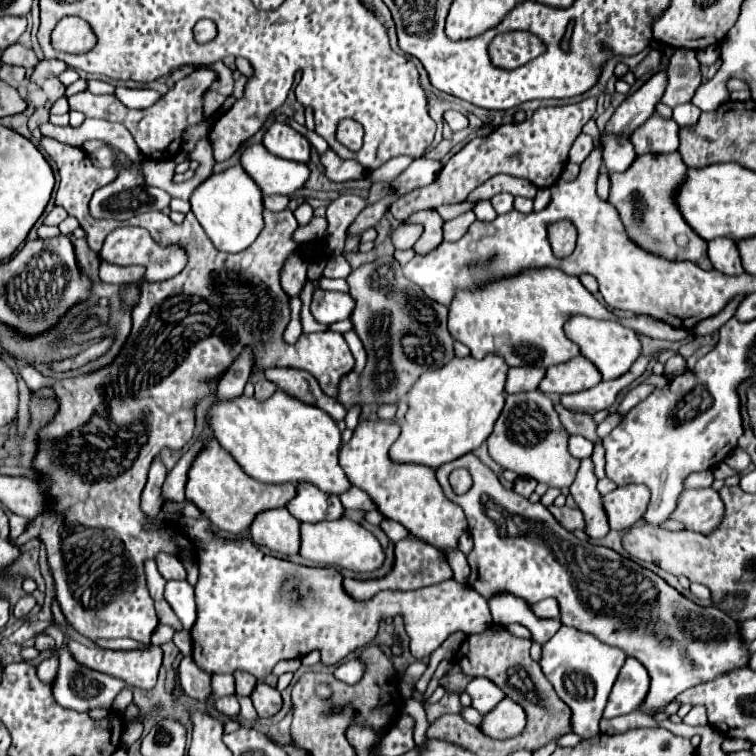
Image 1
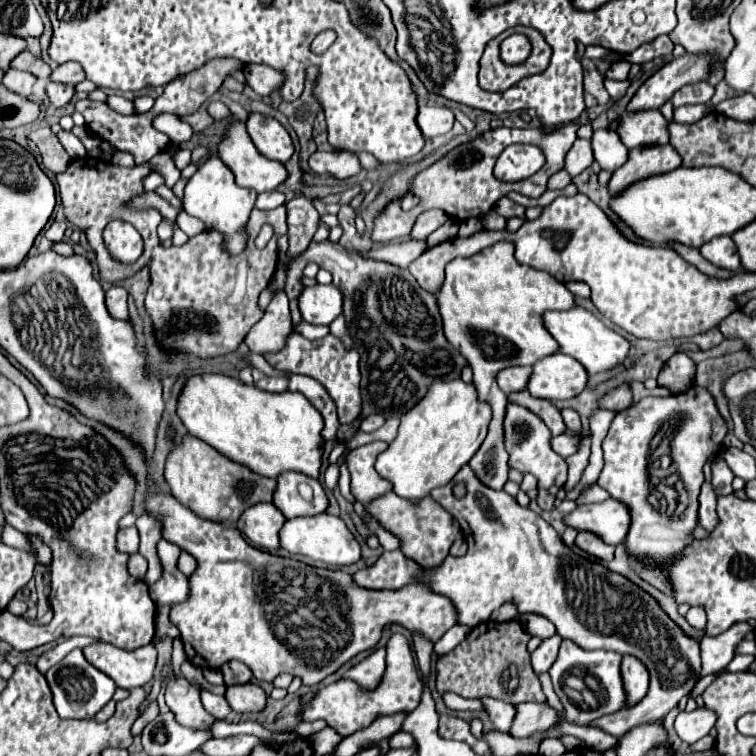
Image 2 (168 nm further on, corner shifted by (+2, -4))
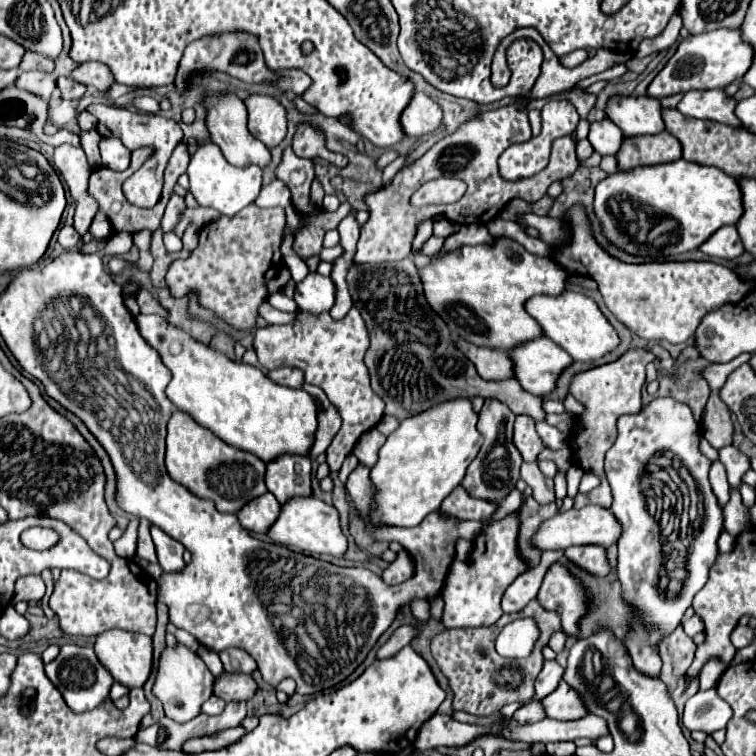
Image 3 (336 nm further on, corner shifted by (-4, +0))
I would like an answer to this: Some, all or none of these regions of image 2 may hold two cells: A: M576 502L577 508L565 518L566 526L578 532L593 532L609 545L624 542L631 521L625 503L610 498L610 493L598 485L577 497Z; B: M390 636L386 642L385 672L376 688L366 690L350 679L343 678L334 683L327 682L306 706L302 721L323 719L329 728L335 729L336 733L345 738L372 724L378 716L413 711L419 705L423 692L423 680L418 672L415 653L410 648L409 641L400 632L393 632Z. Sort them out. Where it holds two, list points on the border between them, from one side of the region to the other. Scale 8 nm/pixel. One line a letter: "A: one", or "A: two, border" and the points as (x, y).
A: two, border (610, 498), (594, 502), (578, 505)
B: one

